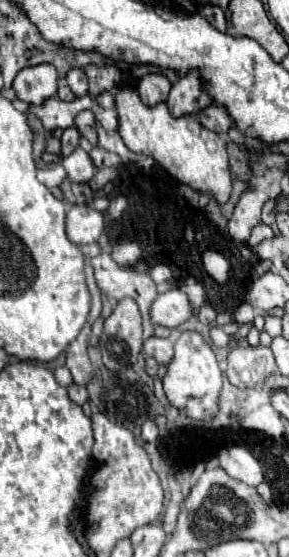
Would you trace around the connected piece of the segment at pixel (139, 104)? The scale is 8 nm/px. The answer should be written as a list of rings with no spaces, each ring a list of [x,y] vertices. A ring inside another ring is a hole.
[[[117,87],[115,107],[119,115],[119,135],[129,151],[153,157],[175,179],[187,183],[197,191],[207,191],[219,203],[225,203],[229,199],[231,175],[225,151],[225,137],[205,129],[197,115],[173,117],[165,101],[153,107],[145,105],[133,87]]]

